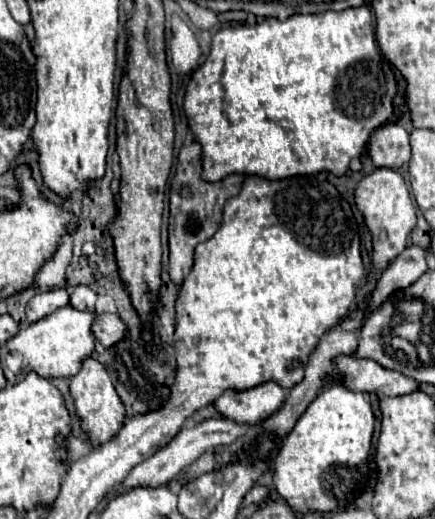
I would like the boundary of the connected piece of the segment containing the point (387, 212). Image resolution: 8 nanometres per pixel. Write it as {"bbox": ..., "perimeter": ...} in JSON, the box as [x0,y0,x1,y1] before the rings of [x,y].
{"bbox":[353,167,417,307],"perimeter":[[[379,167],[359,181],[359,185],[355,189],[355,203],[357,203],[357,209],[365,217],[367,229],[373,235],[373,273],[371,273],[369,281],[357,293],[357,299],[353,303],[357,307],[357,305],[361,305],[361,301],[365,301],[365,297],[369,297],[369,293],[373,291],[381,273],[387,269],[389,261],[393,257],[397,257],[397,253],[401,253],[401,249],[407,247],[407,237],[411,235],[411,231],[417,223],[417,207],[409,195],[409,189],[407,189],[403,177],[397,171],[387,169],[387,167]]]}

